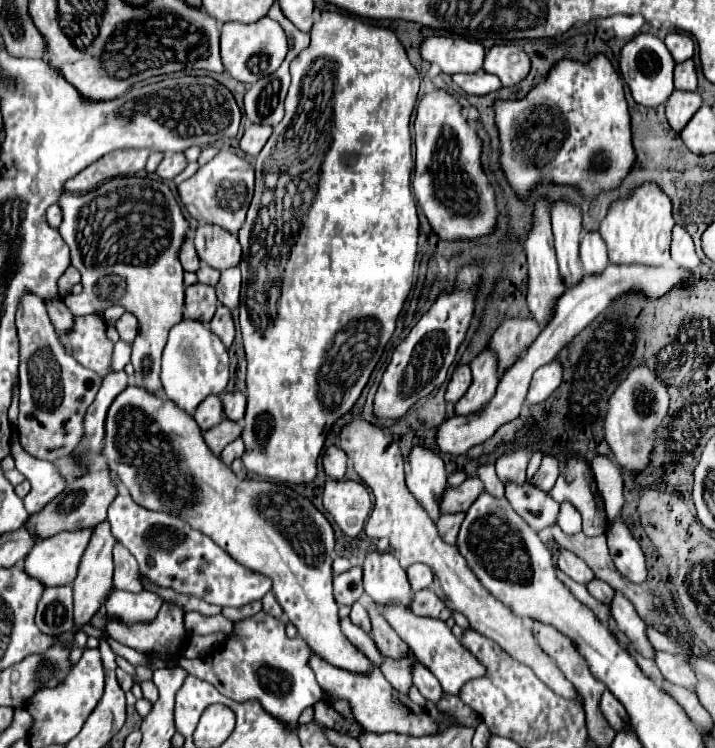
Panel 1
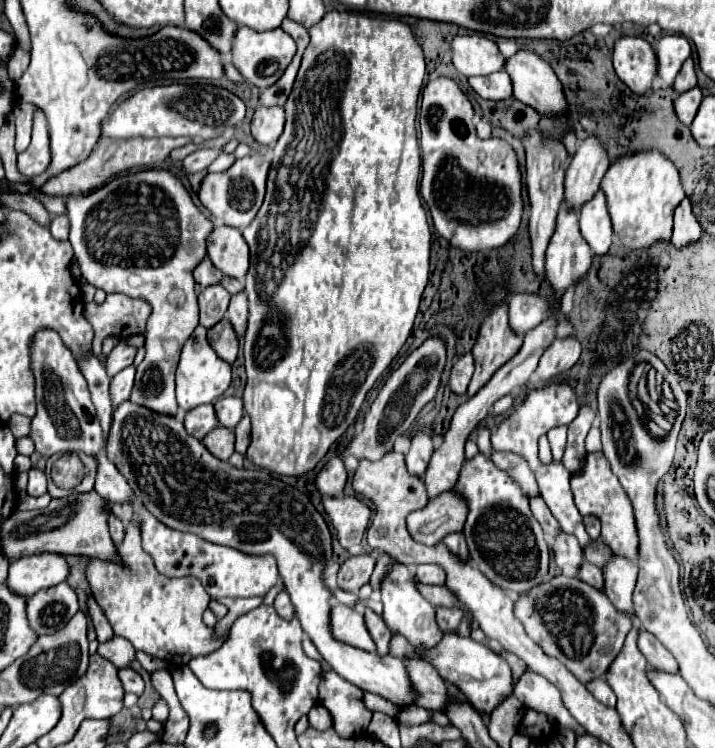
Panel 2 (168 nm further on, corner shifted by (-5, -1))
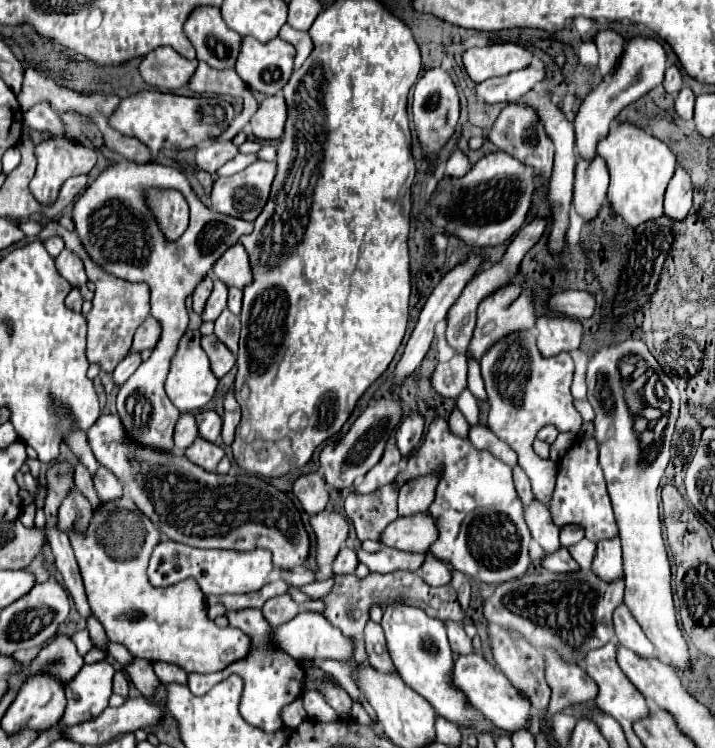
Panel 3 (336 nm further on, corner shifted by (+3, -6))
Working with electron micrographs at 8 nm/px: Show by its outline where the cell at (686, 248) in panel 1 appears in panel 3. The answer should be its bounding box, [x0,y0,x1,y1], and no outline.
[664,166,694,220]

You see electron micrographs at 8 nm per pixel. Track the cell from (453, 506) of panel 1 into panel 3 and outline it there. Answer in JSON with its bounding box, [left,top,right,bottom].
[380,514,436,552]

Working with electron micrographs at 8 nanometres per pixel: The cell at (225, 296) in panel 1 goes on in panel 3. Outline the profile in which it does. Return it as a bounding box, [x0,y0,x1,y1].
[214,310,240,354]

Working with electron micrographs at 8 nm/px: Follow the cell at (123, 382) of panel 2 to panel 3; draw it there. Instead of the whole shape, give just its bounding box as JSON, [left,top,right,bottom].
[114,352,142,386]

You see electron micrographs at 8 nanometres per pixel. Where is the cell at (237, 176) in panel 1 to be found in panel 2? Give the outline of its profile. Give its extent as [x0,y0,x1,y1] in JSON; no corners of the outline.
[198,155,270,229]

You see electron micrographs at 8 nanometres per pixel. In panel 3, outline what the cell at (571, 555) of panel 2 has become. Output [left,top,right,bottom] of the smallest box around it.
[524,500,560,552]

